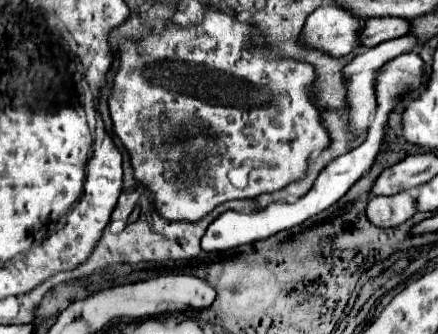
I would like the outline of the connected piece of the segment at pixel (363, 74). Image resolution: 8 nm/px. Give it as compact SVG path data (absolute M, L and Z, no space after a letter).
M404 35L398 39L390 39L384 41L372 49L364 49L360 51L344 69L346 73L346 81L350 81L350 125L354 125L354 137L360 137L362 133L366 133L368 125L370 125L370 115L376 111L376 97L374 97L374 79L376 79L376 71L390 59L394 59L396 55L402 53L410 53L416 51L416 47L420 47L422 43L418 43L416 37L412 35Z

